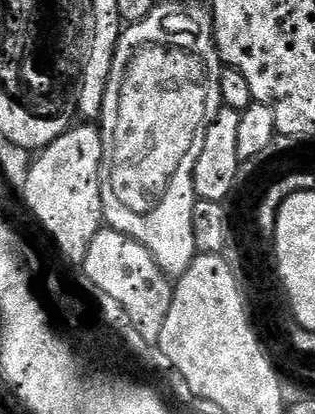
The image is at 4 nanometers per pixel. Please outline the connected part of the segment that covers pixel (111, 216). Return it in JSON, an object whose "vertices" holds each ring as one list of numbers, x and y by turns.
{"vertices":[[199,149,195,153,195,157,193,157,193,161,189,161,189,165,181,165,181,179,177,179,173,183,173,189,169,191,165,205,159,207,157,215,151,215,145,219,131,215,127,209,121,207,121,201,115,197,115,191,113,191,111,183,107,181,107,169,101,169,101,202,105,216,104,224,110,229,143,243,143,247,147,247,147,251,151,251,155,263,159,263,163,272,173,279,185,276,185,272,189,270,193,260,199,256,197,232,193,226,194,221,197,220,199,198,193,176,195,175,195,165,199,163,199,155,202,151,203,149]]}

